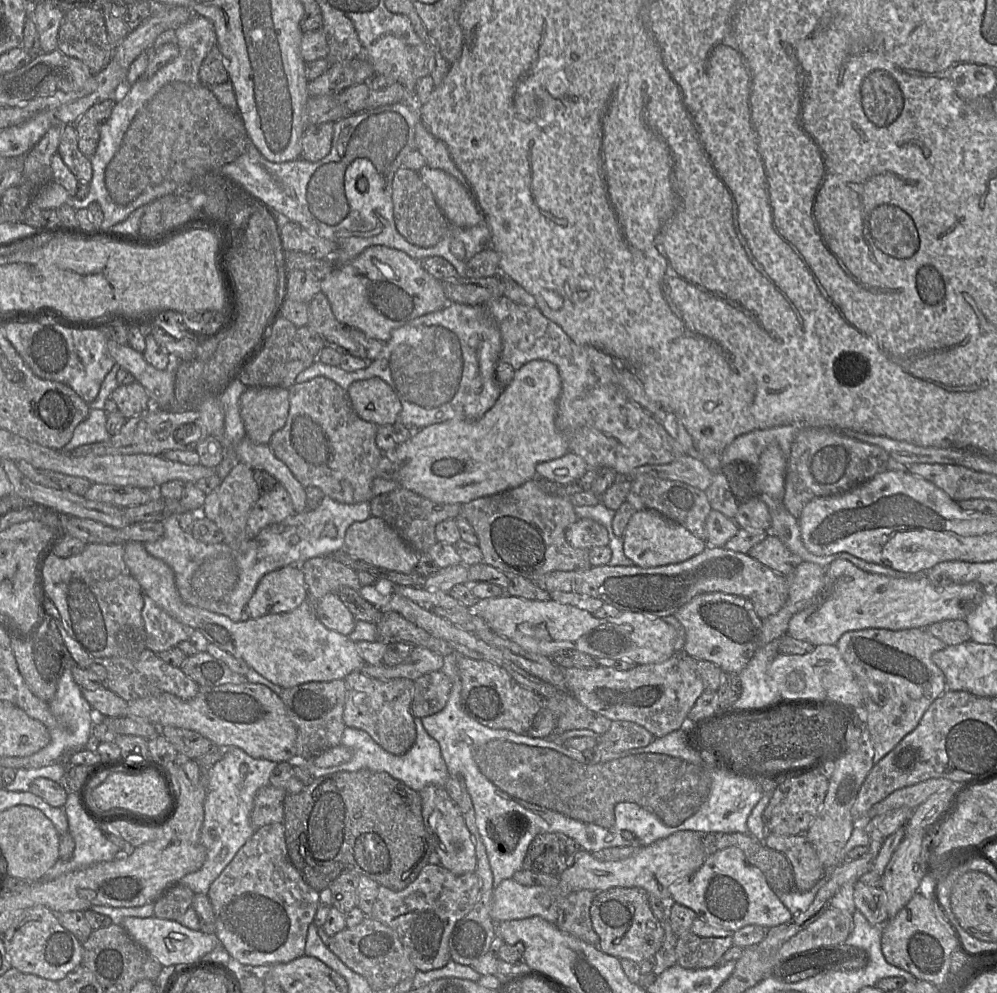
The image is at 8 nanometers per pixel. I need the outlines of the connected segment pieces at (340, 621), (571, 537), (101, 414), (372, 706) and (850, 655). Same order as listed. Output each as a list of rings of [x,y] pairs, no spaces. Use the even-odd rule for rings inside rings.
[[[328,593],[319,600],[316,614],[326,628],[342,635],[349,637],[355,628],[355,618],[336,593]]]
[[[589,518],[578,519],[568,527],[565,534],[568,543],[574,548],[590,550],[609,544],[606,527]]]
[[[91,409],[89,416],[76,426],[72,439],[62,449],[72,451],[81,445],[107,441],[111,437],[106,429],[107,416],[104,409]]]
[[[353,671],[344,678],[347,696],[343,712],[346,727],[367,732],[387,752],[405,754],[416,741],[416,727],[411,712],[414,681],[406,678],[379,680]]]
[[[870,628],[844,633],[837,641],[836,646],[853,672],[863,694],[861,721],[870,733],[875,765],[917,727],[933,701],[946,691],[945,675],[932,661],[932,655],[947,645],[925,628],[905,630]]]

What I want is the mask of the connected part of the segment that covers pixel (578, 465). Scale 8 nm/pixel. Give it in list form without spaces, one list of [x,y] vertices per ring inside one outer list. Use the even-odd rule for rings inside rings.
[[[573,451],[560,458],[537,464],[537,476],[559,483],[581,478],[588,469],[586,461]]]

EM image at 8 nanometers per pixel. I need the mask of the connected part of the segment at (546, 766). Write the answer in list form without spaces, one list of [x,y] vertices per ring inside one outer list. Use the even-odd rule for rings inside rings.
[[[455,651],[445,656],[441,668],[451,681],[446,706],[421,720],[427,733],[439,743],[449,775],[463,779],[466,784],[492,871],[494,888],[522,870],[528,847],[539,834],[561,832],[574,839],[582,850],[595,853],[611,847],[648,846],[679,831],[748,833],[747,819],[764,795],[760,784],[725,766],[705,760],[686,745],[682,728],[655,738],[645,747],[622,752],[606,751],[597,744],[594,757],[587,761],[581,751],[569,750],[554,743],[551,738],[534,738],[508,729],[492,729],[469,717],[461,707],[458,656]],[[510,814],[516,814],[522,821],[522,836],[514,848],[508,842],[495,841],[490,837],[493,820]]]

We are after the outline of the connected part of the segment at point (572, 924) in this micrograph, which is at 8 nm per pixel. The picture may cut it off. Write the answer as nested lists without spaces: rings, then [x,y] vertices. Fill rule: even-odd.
[[[588,889],[570,893],[560,904],[556,926],[562,932],[599,947],[600,938],[593,928],[590,916],[595,894]]]

